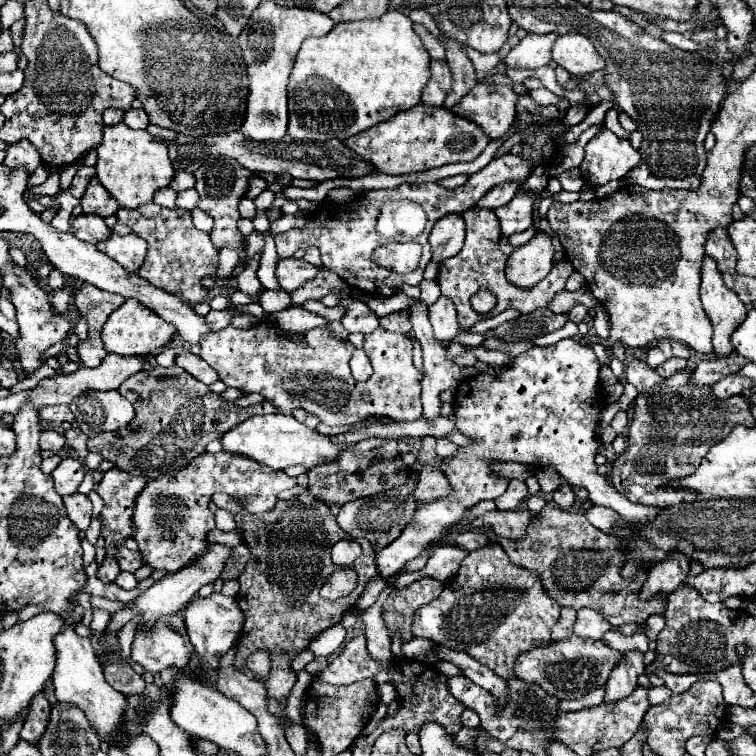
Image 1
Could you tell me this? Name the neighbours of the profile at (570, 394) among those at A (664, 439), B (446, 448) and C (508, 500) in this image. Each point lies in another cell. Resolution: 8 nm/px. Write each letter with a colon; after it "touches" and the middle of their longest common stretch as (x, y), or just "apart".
A: touches (628, 498)
B: touches (454, 454)
C: touches (504, 491)

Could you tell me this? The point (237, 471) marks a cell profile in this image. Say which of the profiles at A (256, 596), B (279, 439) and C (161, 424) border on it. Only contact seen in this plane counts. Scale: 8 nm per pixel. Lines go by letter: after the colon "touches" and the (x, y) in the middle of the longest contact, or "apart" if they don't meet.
A: touches (240, 506)
B: touches (253, 459)
C: touches (177, 469)

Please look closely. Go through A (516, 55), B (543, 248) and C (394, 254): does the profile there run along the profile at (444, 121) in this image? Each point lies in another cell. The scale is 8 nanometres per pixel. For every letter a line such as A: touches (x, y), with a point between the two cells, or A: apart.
A: apart
B: apart
C: apart

